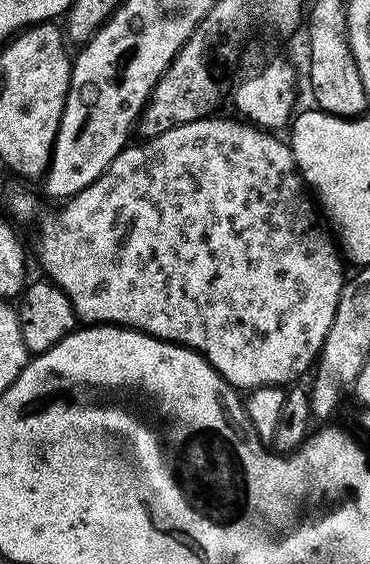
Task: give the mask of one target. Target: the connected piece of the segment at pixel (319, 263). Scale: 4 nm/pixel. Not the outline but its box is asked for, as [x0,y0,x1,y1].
[37,118,347,393]

